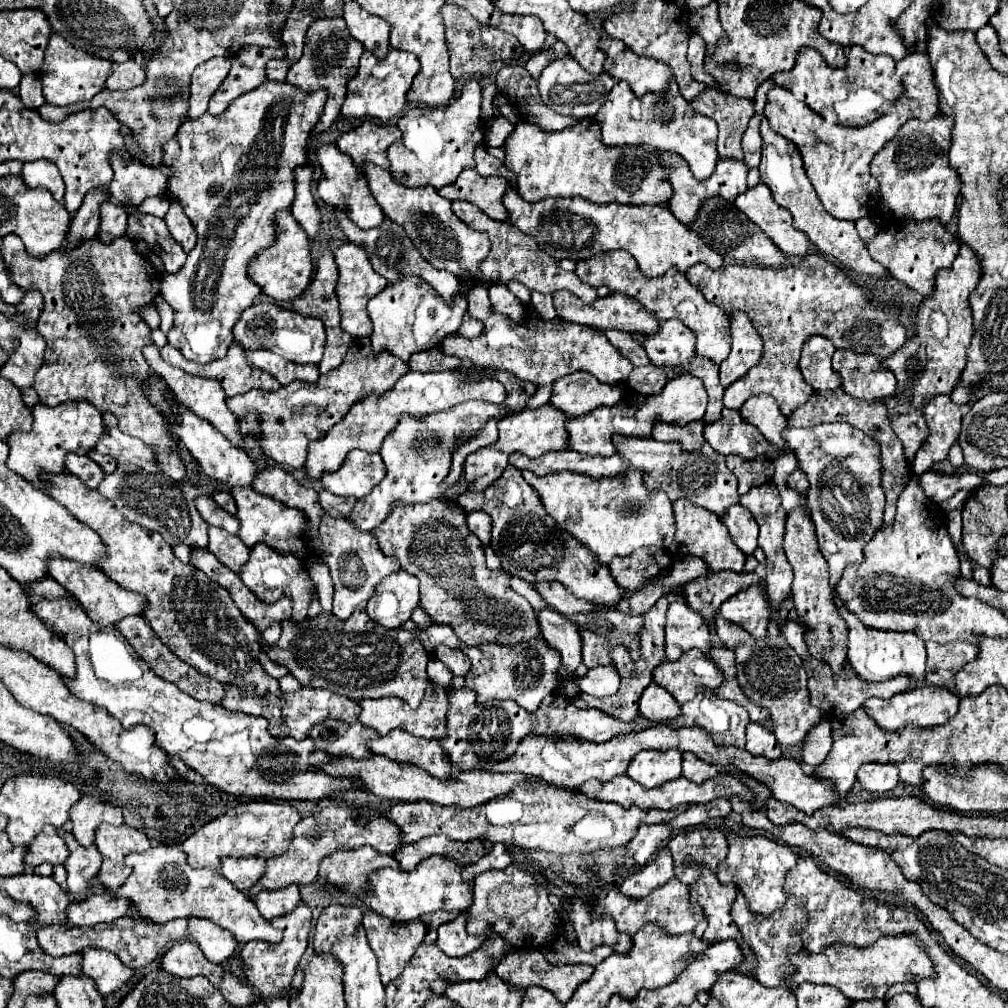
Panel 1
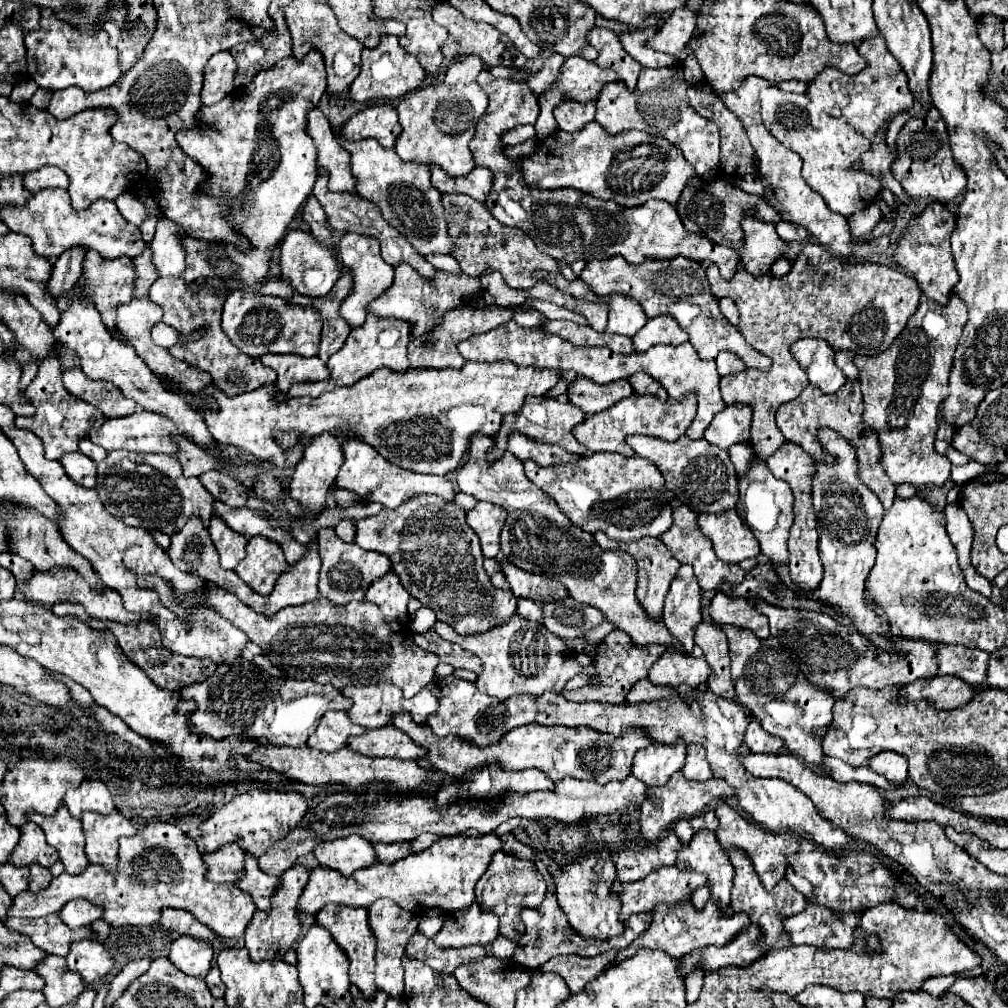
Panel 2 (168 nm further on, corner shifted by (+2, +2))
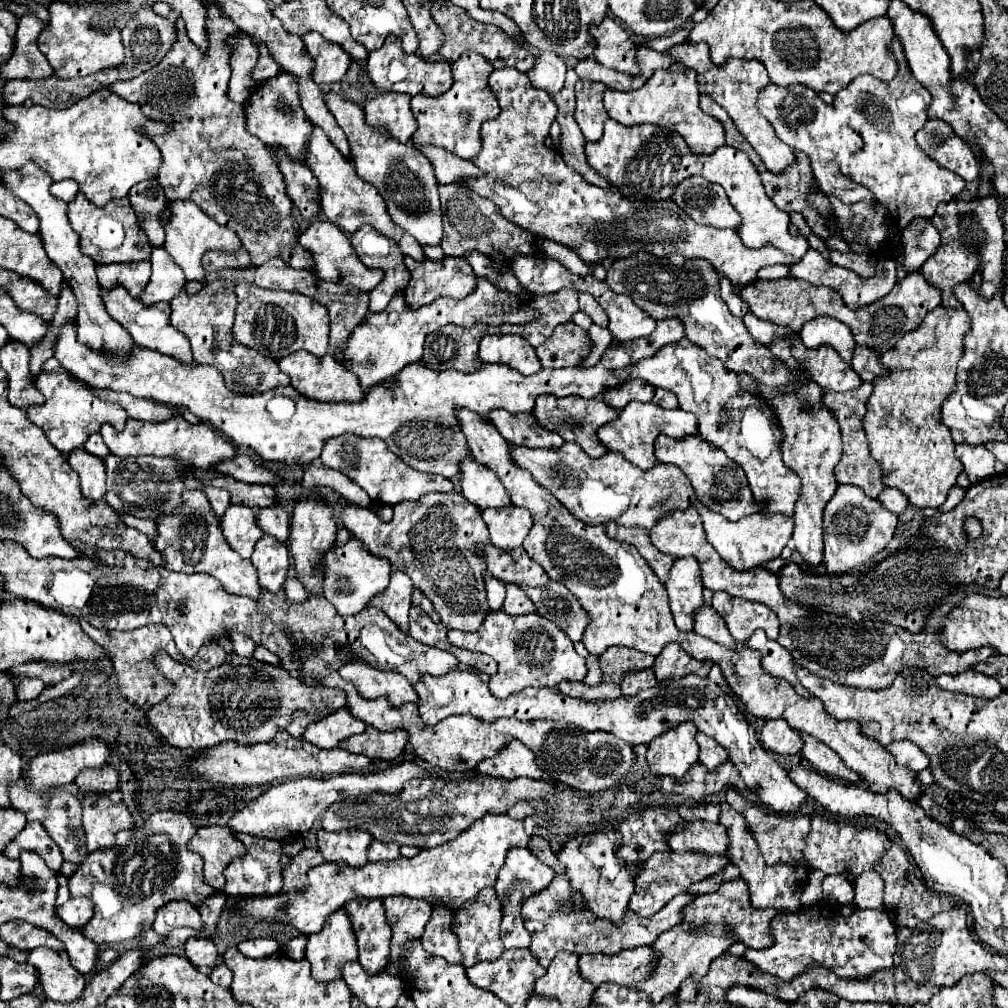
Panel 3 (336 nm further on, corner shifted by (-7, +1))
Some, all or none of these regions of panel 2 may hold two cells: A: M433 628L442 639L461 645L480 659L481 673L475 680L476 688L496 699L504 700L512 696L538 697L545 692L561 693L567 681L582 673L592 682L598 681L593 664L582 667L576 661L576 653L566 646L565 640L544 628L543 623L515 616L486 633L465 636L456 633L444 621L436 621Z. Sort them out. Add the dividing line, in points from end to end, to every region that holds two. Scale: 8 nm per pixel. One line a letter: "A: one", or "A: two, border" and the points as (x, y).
A: one

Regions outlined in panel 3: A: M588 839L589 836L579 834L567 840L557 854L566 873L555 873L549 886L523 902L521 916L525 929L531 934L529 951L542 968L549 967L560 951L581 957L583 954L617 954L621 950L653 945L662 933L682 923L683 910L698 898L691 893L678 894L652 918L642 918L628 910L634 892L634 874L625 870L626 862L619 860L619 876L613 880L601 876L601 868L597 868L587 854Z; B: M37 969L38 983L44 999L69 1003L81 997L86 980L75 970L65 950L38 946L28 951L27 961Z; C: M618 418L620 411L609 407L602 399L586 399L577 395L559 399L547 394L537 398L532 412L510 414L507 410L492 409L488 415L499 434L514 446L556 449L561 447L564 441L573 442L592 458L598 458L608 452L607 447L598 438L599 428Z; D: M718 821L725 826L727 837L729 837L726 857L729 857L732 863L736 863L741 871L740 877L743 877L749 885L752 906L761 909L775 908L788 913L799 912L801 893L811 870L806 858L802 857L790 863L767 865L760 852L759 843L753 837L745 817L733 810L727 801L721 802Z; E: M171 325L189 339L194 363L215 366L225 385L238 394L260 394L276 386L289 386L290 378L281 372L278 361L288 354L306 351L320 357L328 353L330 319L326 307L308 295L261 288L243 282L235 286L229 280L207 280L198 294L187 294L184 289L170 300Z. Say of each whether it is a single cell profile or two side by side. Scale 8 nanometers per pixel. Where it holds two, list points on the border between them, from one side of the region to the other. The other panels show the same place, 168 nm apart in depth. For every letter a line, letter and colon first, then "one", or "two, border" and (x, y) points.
A: two, border (566, 872), (568, 882), (582, 896), (585, 906), (598, 917), (619, 922), (627, 908)
B: one
C: two, border (532, 412), (543, 426), (553, 430), (563, 441)
D: one
E: two, border (234, 285), (236, 303), (231, 325), (232, 336), (243, 345), (277, 361)

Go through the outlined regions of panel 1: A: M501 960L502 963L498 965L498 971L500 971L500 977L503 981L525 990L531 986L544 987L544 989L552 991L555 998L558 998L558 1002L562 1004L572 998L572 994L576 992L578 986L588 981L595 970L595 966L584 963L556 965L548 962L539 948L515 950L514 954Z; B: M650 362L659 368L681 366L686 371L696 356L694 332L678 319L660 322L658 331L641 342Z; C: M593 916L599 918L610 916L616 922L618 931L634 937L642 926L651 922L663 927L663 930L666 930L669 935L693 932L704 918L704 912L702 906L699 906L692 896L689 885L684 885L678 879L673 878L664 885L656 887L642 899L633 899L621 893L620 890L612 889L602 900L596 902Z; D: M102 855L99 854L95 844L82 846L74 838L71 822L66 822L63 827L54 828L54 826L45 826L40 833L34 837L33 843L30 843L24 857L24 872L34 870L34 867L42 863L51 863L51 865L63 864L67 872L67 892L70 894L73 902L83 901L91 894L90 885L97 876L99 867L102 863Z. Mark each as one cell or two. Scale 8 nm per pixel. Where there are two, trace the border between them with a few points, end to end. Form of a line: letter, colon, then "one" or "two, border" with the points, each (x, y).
A: one
B: one
C: one
D: two, border (57, 828), (56, 831), (64, 840), (68, 852), (63, 864)

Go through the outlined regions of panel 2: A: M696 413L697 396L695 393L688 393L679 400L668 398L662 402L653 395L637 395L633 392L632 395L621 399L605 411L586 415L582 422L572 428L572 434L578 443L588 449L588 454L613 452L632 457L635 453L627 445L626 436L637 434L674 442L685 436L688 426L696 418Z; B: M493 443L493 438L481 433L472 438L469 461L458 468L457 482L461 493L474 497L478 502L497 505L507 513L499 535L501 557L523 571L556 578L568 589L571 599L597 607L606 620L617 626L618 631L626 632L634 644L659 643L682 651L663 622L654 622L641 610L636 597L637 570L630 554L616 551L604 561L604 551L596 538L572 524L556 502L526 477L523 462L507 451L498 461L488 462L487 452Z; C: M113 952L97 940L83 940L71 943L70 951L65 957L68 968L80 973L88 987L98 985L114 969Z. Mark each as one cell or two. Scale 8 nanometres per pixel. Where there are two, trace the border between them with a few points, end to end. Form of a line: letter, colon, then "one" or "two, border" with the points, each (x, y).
A: one
B: one
C: one

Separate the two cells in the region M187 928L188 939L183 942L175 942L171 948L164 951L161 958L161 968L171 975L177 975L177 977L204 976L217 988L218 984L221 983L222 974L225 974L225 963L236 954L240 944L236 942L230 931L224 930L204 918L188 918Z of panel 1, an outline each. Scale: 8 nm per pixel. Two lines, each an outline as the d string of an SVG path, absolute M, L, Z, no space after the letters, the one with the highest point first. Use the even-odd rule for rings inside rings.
M190 917L187 928L188 939L199 945L210 963L225 965L240 947L230 931L222 929L210 920Z
M189 939L175 942L164 951L161 960L162 970L171 975L183 978L204 976L216 988L225 974L224 965L208 962L199 945Z

